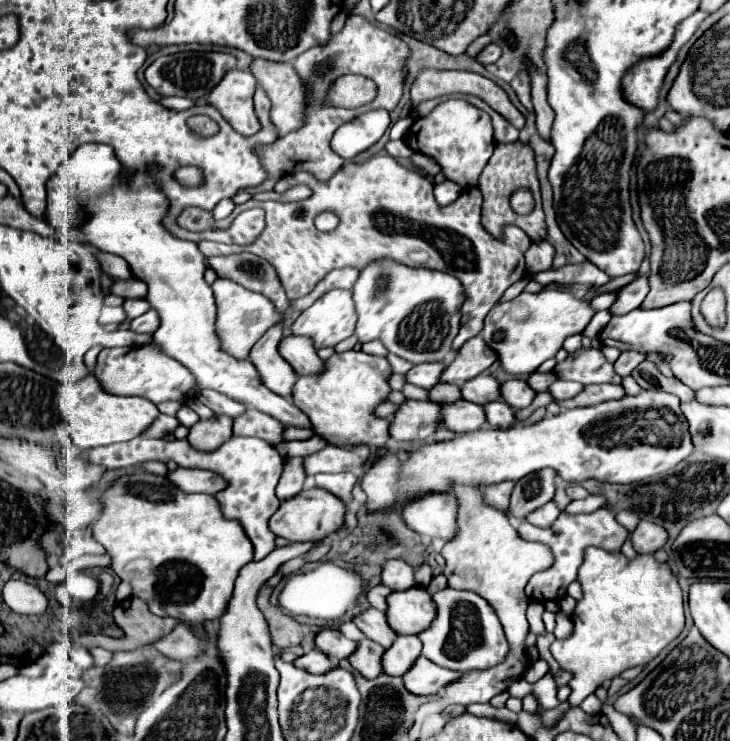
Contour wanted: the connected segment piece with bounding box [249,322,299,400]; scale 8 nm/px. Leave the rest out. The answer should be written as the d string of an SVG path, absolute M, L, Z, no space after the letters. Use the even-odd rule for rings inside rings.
M283 322L271 326L265 336L253 346L249 360L255 364L263 384L275 394L291 400L293 384L297 382L297 372L279 354L279 342L283 340Z

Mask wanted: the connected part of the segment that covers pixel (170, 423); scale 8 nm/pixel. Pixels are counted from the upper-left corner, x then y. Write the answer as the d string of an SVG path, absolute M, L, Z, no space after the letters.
M161 414L161 416L151 424L151 428L147 428L147 432L145 432L145 434L153 436L153 438L163 438L165 434L171 434L177 426L179 426L179 420L177 420L175 416Z

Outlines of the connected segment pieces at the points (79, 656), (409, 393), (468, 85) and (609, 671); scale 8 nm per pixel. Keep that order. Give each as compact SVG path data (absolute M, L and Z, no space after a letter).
M73 646L71 654L73 654L73 660L75 660L75 664L77 664L79 668L87 670L87 668L93 666L93 656L89 654L87 648L83 648L83 646Z
M407 384L403 388L403 394L409 398L409 400L429 400L429 392L425 388L417 388L415 384Z
M423 70L417 80L411 86L411 102L413 102L413 116L415 116L415 108L429 100L429 98L437 98L437 96L445 96L445 94L473 94L479 96L483 102L487 102L495 112L499 112L501 116L507 116L507 120L511 120L511 124L515 128L523 128L525 124L525 116L521 116L521 112L511 104L511 100L507 98L507 94L489 78L473 74L473 72L453 72L453 70Z
M587 548L577 582L583 588L583 600L577 602L571 614L575 622L573 636L569 640L555 640L550 647L559 666L573 673L568 697L572 707L579 706L587 694L593 694L603 680L651 662L685 626L683 592L677 576L669 564L657 562L653 554L625 558L621 552Z

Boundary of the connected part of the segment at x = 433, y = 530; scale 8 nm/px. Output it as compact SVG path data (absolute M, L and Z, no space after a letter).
M431 492L431 496L419 496L419 500L403 504L401 516L405 524L421 536L449 540L457 530L455 510L457 502L449 492Z

